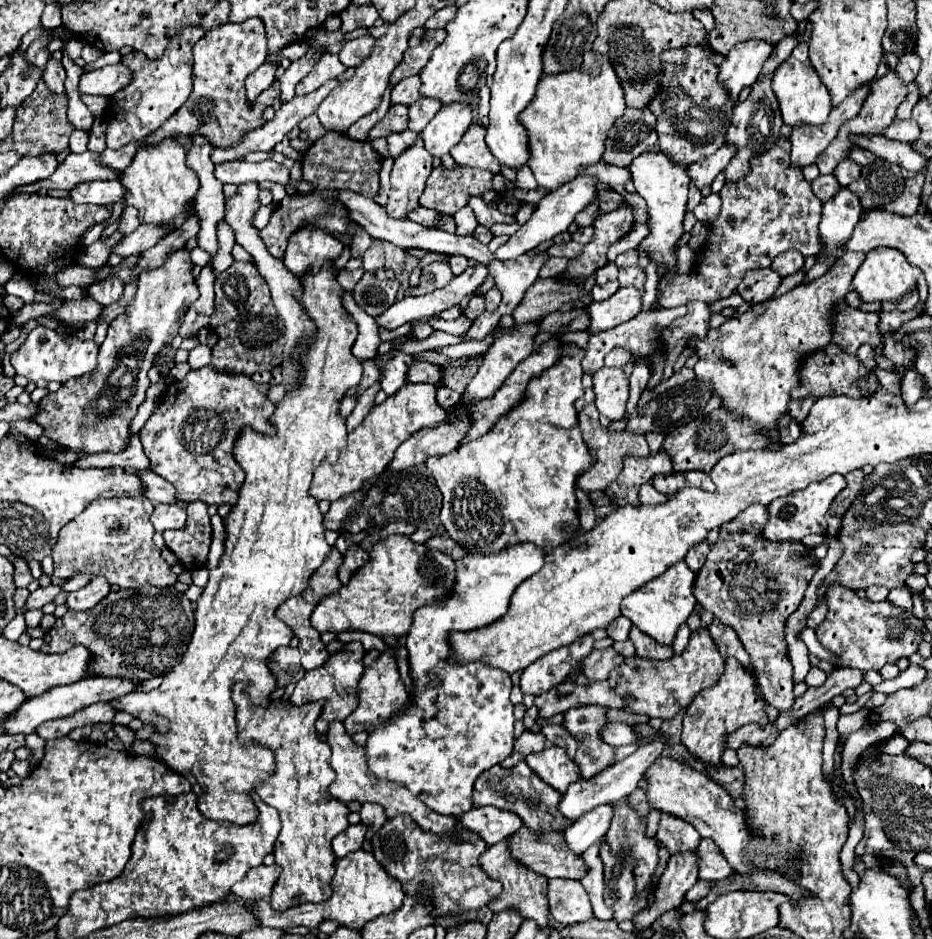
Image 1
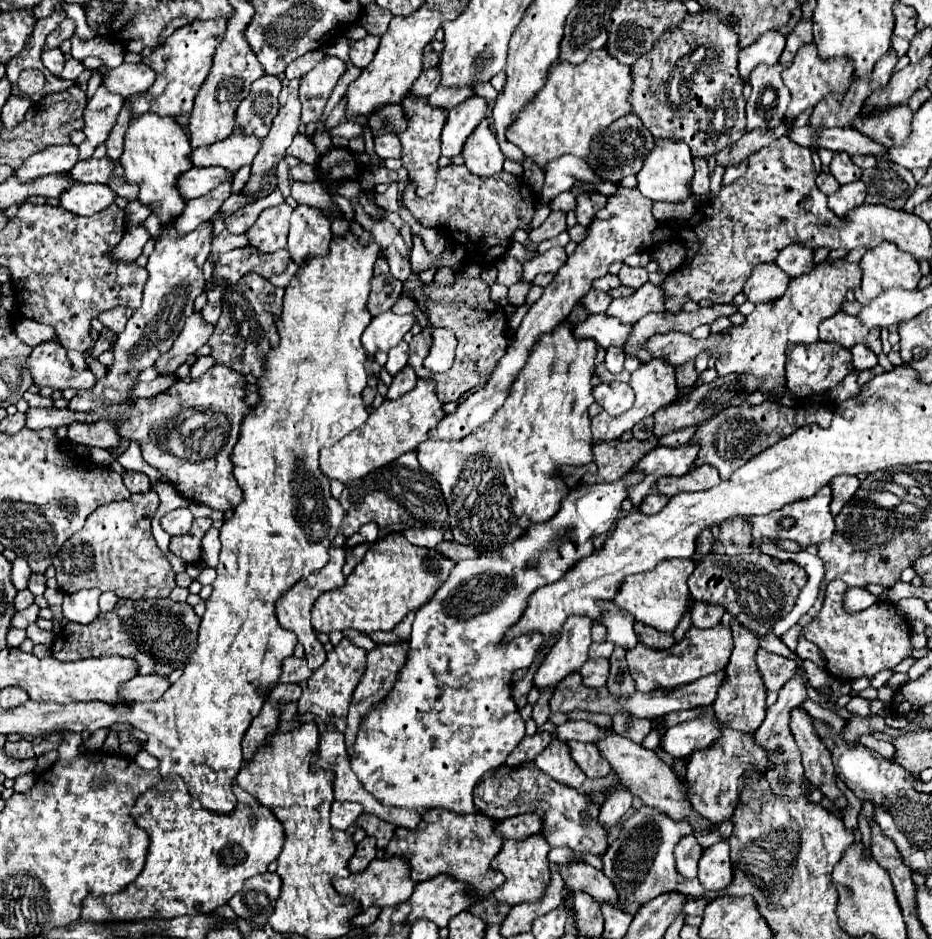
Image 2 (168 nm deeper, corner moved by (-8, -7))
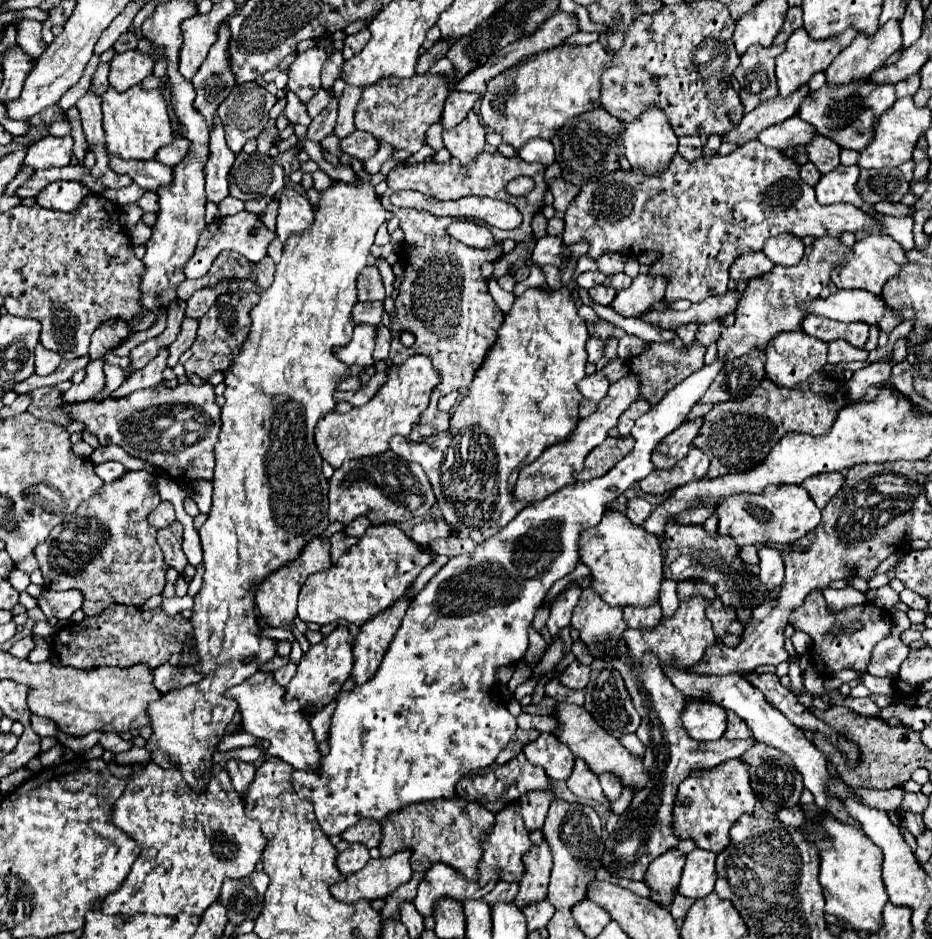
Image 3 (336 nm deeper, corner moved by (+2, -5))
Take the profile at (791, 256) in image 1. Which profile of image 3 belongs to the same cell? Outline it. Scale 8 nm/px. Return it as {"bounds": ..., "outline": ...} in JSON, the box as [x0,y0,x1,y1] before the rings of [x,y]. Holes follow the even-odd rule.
{"bounds":[762,234,804,266],"outline":[[[784,234],[784,236],[774,236],[772,240],[768,240],[764,244],[762,250],[774,264],[782,264],[782,266],[794,266],[802,260],[804,254],[804,244],[800,238],[792,236],[792,234]]]}

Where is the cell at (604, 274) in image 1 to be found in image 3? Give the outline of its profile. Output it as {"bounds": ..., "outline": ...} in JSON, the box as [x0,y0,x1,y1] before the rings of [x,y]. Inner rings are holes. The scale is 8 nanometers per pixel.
{"bounds":[576,272,606,290],"outline":[[[584,272],[584,274],[580,274],[580,276],[576,278],[578,286],[584,288],[584,290],[590,290],[590,288],[598,286],[598,284],[602,284],[604,280],[606,280],[606,276],[604,276],[602,272]]]}

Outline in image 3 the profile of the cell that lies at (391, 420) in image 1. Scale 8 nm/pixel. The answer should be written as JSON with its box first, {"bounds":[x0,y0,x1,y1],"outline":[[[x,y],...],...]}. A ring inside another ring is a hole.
{"bounds":[316,354,438,470],"outline":[[[422,354],[408,358],[398,366],[392,364],[388,370],[388,380],[380,386],[380,392],[376,392],[376,396],[368,404],[356,406],[344,414],[330,412],[328,416],[320,418],[320,424],[316,424],[316,446],[320,450],[320,456],[328,460],[334,470],[338,470],[344,464],[344,460],[386,452],[388,442],[394,434],[410,434],[420,414],[428,408],[430,394],[438,384],[438,370]]]}

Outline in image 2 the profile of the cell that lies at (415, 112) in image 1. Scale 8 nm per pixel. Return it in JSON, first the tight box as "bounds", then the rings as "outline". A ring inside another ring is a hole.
{"bounds":[428,86,474,110],"outline":[[[438,86],[436,90],[434,90],[434,94],[430,94],[428,96],[428,102],[432,104],[432,106],[436,106],[436,108],[442,108],[442,110],[452,110],[454,106],[458,106],[460,102],[464,102],[466,98],[470,98],[470,96],[474,96],[474,90],[472,88],[442,88],[442,86]]]}

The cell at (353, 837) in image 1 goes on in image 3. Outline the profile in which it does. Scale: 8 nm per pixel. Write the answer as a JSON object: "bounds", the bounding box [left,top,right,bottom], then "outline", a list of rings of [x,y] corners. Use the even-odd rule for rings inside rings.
{"bounds":[336,844,370,876],"outline":[[[350,844],[344,852],[338,854],[336,868],[346,876],[362,870],[368,860],[370,860],[370,854],[368,854],[368,848],[364,848],[364,844]]]}

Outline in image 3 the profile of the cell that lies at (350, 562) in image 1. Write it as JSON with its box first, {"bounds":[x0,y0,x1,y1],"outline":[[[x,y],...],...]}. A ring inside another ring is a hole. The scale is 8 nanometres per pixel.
{"bounds":[330,532,356,562],"outline":[[[338,532],[338,534],[334,534],[332,538],[330,538],[330,542],[332,542],[332,550],[330,550],[330,556],[332,556],[332,562],[336,562],[354,542],[356,542],[356,538],[350,538],[348,534],[344,534],[344,532]]]}

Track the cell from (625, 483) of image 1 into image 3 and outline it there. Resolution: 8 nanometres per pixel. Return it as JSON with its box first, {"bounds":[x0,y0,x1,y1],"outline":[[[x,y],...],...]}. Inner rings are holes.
{"bounds":[654,418,704,470],"outline":[[[702,418],[688,420],[680,428],[676,428],[676,432],[672,432],[664,440],[660,440],[658,452],[654,452],[654,460],[658,456],[658,468],[660,470],[670,470],[678,460],[682,460],[688,454],[692,440],[696,438],[702,422],[704,422]]]}

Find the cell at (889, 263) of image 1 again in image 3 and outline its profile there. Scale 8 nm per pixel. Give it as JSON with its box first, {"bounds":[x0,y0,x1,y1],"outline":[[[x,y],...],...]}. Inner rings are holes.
{"bounds":[836,234,906,292],"outline":[[[884,234],[876,236],[866,236],[864,240],[858,240],[854,244],[852,254],[848,254],[846,264],[840,268],[836,286],[838,288],[858,288],[858,290],[868,290],[868,292],[882,292],[882,286],[900,272],[900,268],[906,264],[906,256],[902,246]]]}

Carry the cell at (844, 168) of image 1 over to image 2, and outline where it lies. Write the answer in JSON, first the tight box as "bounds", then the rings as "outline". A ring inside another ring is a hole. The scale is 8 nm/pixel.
{"bounds":[830,152,862,184],"outline":[[[838,152],[830,164],[830,172],[832,176],[840,182],[840,184],[850,184],[856,182],[862,176],[862,168],[858,168],[856,164],[852,164],[850,156],[846,152]]]}

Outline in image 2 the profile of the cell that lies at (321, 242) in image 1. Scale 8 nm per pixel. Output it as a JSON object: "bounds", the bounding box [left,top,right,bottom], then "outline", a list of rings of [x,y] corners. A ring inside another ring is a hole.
{"bounds":[288,206,330,266],"outline":[[[296,206],[290,218],[288,252],[290,258],[302,266],[306,258],[326,256],[330,252],[330,220],[322,210],[312,206]]]}

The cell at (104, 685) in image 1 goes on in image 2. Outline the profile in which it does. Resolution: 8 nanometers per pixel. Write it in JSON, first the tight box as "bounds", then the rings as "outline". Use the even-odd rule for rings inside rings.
{"bounds":[118,676,170,702],"outline":[[[134,676],[128,682],[122,682],[118,694],[126,702],[152,702],[158,700],[170,688],[168,678],[164,676]]]}

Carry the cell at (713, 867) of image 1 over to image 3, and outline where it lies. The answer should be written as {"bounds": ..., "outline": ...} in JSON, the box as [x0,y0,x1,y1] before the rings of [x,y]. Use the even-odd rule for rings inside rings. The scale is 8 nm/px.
{"bounds":[678,848,716,900],"outline":[[[694,848],[694,852],[690,852],[686,856],[678,892],[682,892],[682,896],[694,898],[694,900],[710,894],[714,890],[714,882],[716,882],[714,862],[716,862],[716,854]]]}

